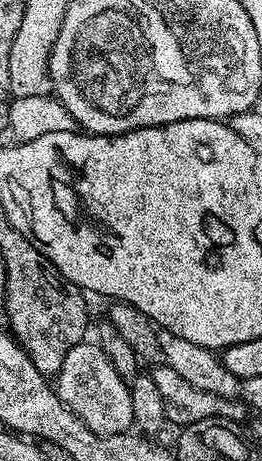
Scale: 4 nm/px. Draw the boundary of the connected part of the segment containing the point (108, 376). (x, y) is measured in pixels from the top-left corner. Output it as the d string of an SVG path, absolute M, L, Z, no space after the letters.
M81 343L70 347L66 351L66 359L62 363L60 372L55 374L54 388L60 397L60 402L90 431L94 431L103 437L127 433L133 428L134 403L132 402L132 391L129 382L123 381L114 371L114 365L99 347L99 344Z

